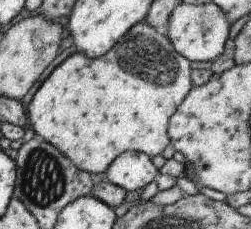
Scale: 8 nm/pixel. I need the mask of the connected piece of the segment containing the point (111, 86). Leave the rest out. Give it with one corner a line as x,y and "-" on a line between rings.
134,24
112,47
103,53
101,56
89,58
83,56
82,52
75,52
66,57
58,66
54,67
48,77
42,81
42,84
32,96
32,99
26,107
28,123
32,127
35,136
48,142
50,145
65,155
78,169
87,171
89,174
102,173
108,167
108,164
118,155
125,151
142,152
149,158
162,153
162,150
169,143
167,127
170,116
175,112
175,109
182,103
186,97
188,90
192,87
189,78
188,67
190,61
184,56
174,51
169,39
163,31
157,31
148,24

